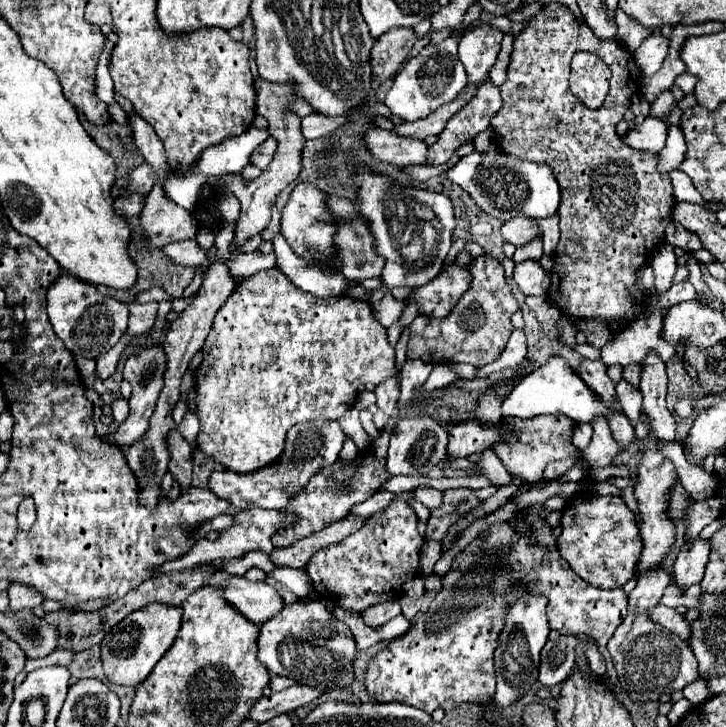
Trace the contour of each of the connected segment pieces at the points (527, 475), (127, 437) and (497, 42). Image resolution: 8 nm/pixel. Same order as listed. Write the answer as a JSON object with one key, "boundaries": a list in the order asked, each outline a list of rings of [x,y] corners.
{"boundaries":[[[[545,415],[545,417],[533,417],[533,419],[505,419],[509,431],[507,439],[503,443],[495,443],[495,453],[501,459],[503,467],[513,475],[519,477],[523,483],[529,483],[529,479],[541,479],[541,473],[549,461],[559,461],[567,457],[579,457],[583,455],[573,443],[573,431],[575,421],[565,415]]],[[[147,347],[147,367],[141,367],[141,357],[139,355],[133,355],[133,357],[127,359],[125,369],[123,369],[123,377],[133,385],[133,393],[129,397],[129,409],[131,411],[129,411],[129,417],[119,425],[117,433],[115,435],[105,435],[103,441],[111,443],[111,445],[117,445],[121,449],[127,449],[147,433],[149,419],[153,415],[159,391],[163,387],[163,371],[165,371],[165,355],[163,355],[161,347],[155,347],[155,349]]],[[[475,27],[459,41],[459,59],[467,69],[467,83],[475,85],[489,77],[497,53],[501,49],[503,33],[489,27]]]]}

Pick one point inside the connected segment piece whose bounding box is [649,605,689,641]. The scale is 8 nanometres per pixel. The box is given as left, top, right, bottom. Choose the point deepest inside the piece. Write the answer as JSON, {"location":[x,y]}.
{"location":[669,618]}

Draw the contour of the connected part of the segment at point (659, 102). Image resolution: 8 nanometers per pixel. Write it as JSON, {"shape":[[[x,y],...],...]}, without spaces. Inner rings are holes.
{"shape":[[[663,91],[651,105],[651,115],[665,119],[669,115],[669,111],[675,107],[675,99],[671,95],[671,91]]]}

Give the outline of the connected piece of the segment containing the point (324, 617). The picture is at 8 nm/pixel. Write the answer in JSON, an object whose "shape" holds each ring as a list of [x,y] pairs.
{"shape":[[[325,597],[287,605],[285,611],[277,613],[273,619],[269,619],[269,623],[261,625],[257,643],[259,661],[269,669],[271,675],[291,677],[299,685],[325,691],[349,689],[353,685],[353,661],[357,653],[355,639],[349,627],[329,613]]]}

